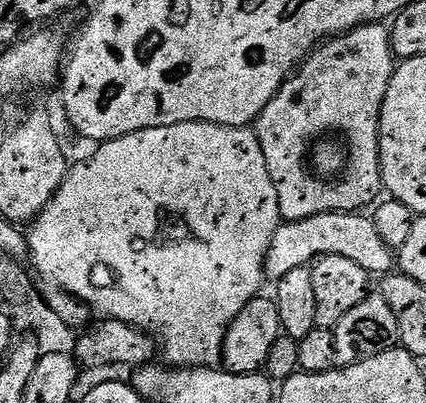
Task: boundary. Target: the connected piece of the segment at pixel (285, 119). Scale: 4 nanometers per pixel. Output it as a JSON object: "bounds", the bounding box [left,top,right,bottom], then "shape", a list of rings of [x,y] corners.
{"bounds":[256,23,396,222],"shape":[[[382,23],[361,25],[352,31],[342,33],[339,37],[331,37],[323,41],[298,66],[296,72],[287,77],[278,94],[272,99],[272,103],[264,107],[264,111],[258,116],[256,122],[256,132],[260,139],[260,147],[264,151],[264,159],[268,163],[268,171],[272,175],[272,183],[276,187],[276,199],[283,222],[299,221],[308,219],[312,215],[324,215],[325,213],[357,213],[365,210],[365,205],[373,206],[379,200],[378,192],[381,194],[384,189],[380,171],[380,115],[384,107],[384,95],[388,95],[388,83],[392,79],[395,68],[396,58],[390,42],[389,28]]]}

